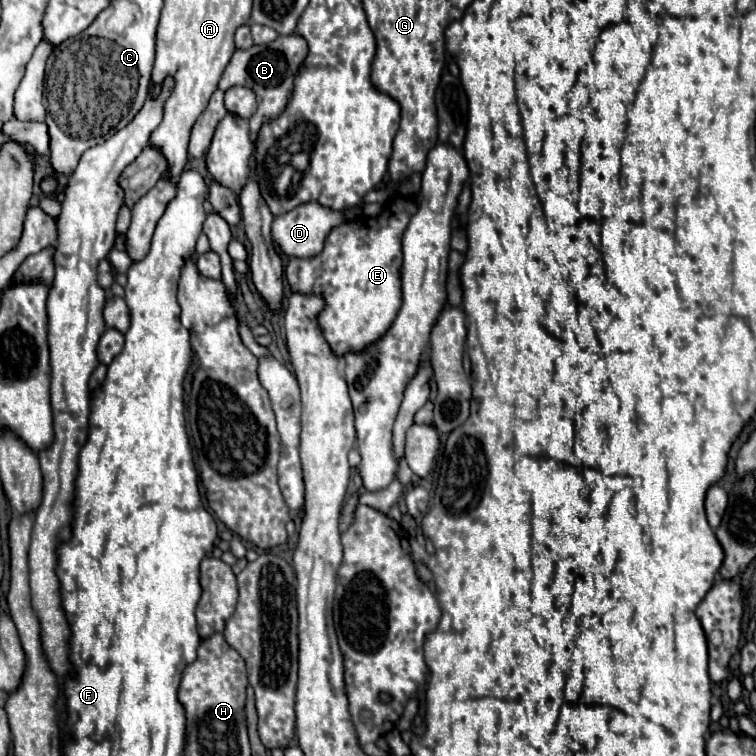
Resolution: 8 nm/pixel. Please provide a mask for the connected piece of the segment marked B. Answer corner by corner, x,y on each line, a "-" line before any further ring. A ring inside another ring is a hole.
296,34
278,36
272,44
236,50
218,82
218,88
226,91
231,84
246,84
256,92
258,106
262,106
262,120
274,120
276,116
280,116
280,112
288,106
288,100
292,98
294,76
300,70
304,56
308,56
308,42
304,40
304,36

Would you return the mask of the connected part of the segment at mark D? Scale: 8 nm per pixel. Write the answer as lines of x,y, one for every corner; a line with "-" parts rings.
308,202
308,204
300,204
300,208
294,208
282,216
276,216
272,224
272,238
282,248
284,254
292,258
310,258
322,252
328,232
332,232
332,228
340,226
342,222
344,222
342,212
324,208
322,204
316,204
316,202

